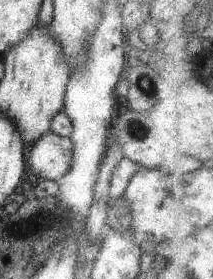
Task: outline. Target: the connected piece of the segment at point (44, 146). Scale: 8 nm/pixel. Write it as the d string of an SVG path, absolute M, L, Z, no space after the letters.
M46 132L30 147L28 167L32 175L40 180L51 179L57 182L70 167L72 144L68 138Z

